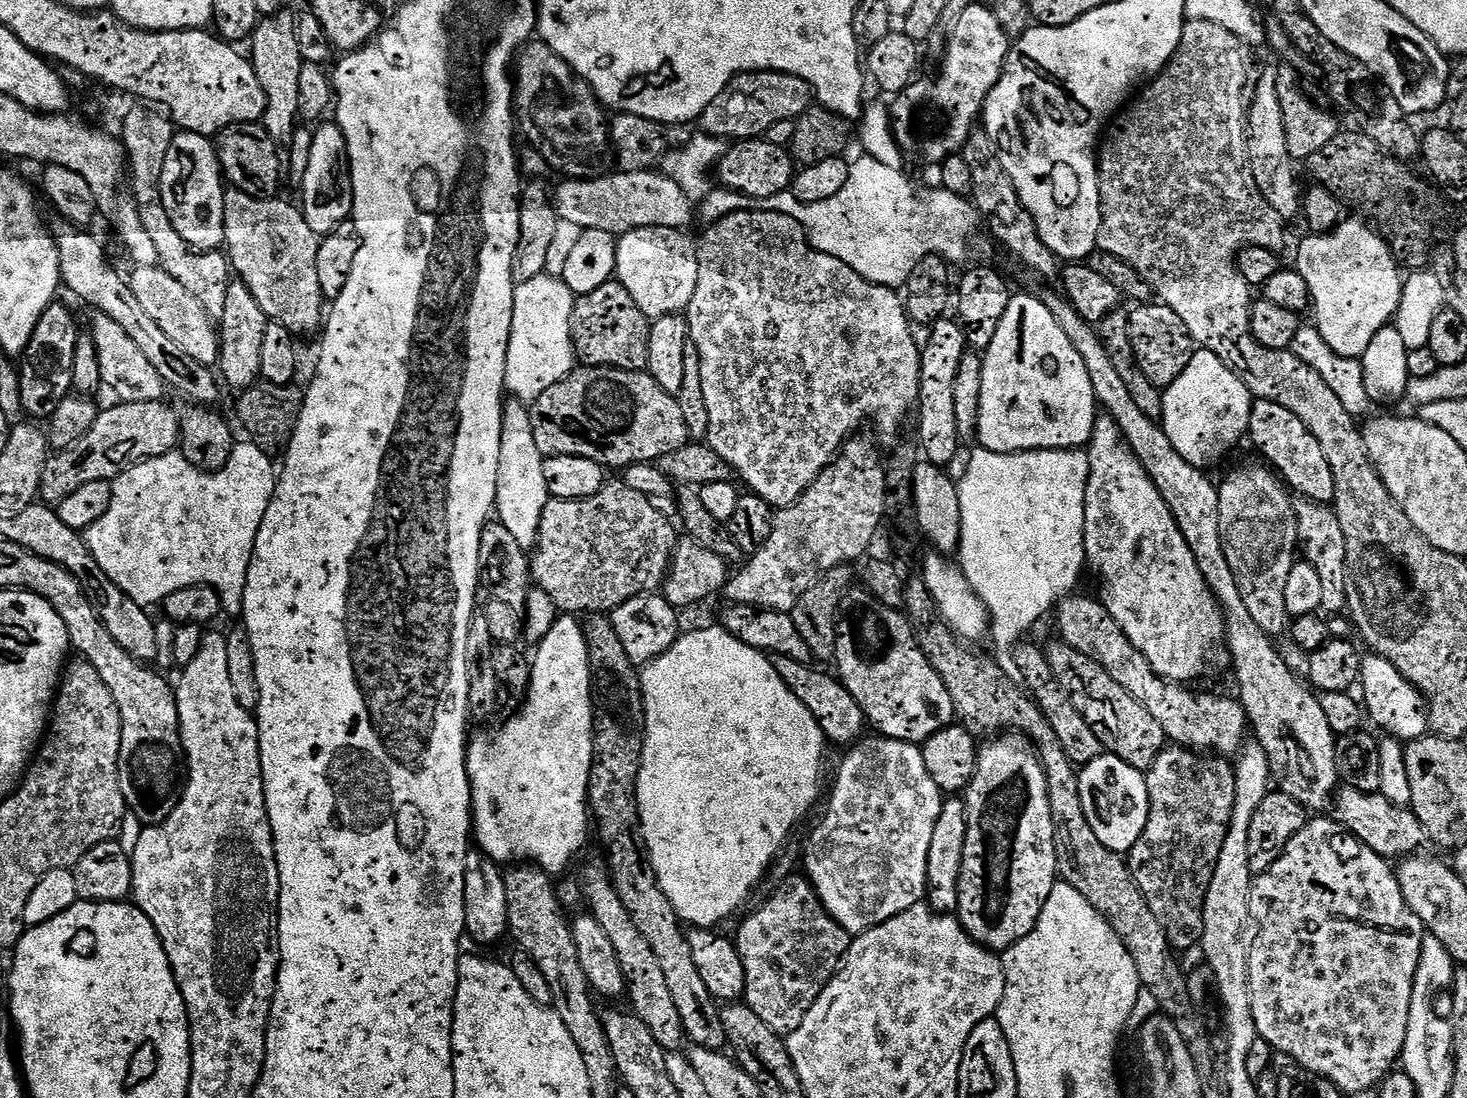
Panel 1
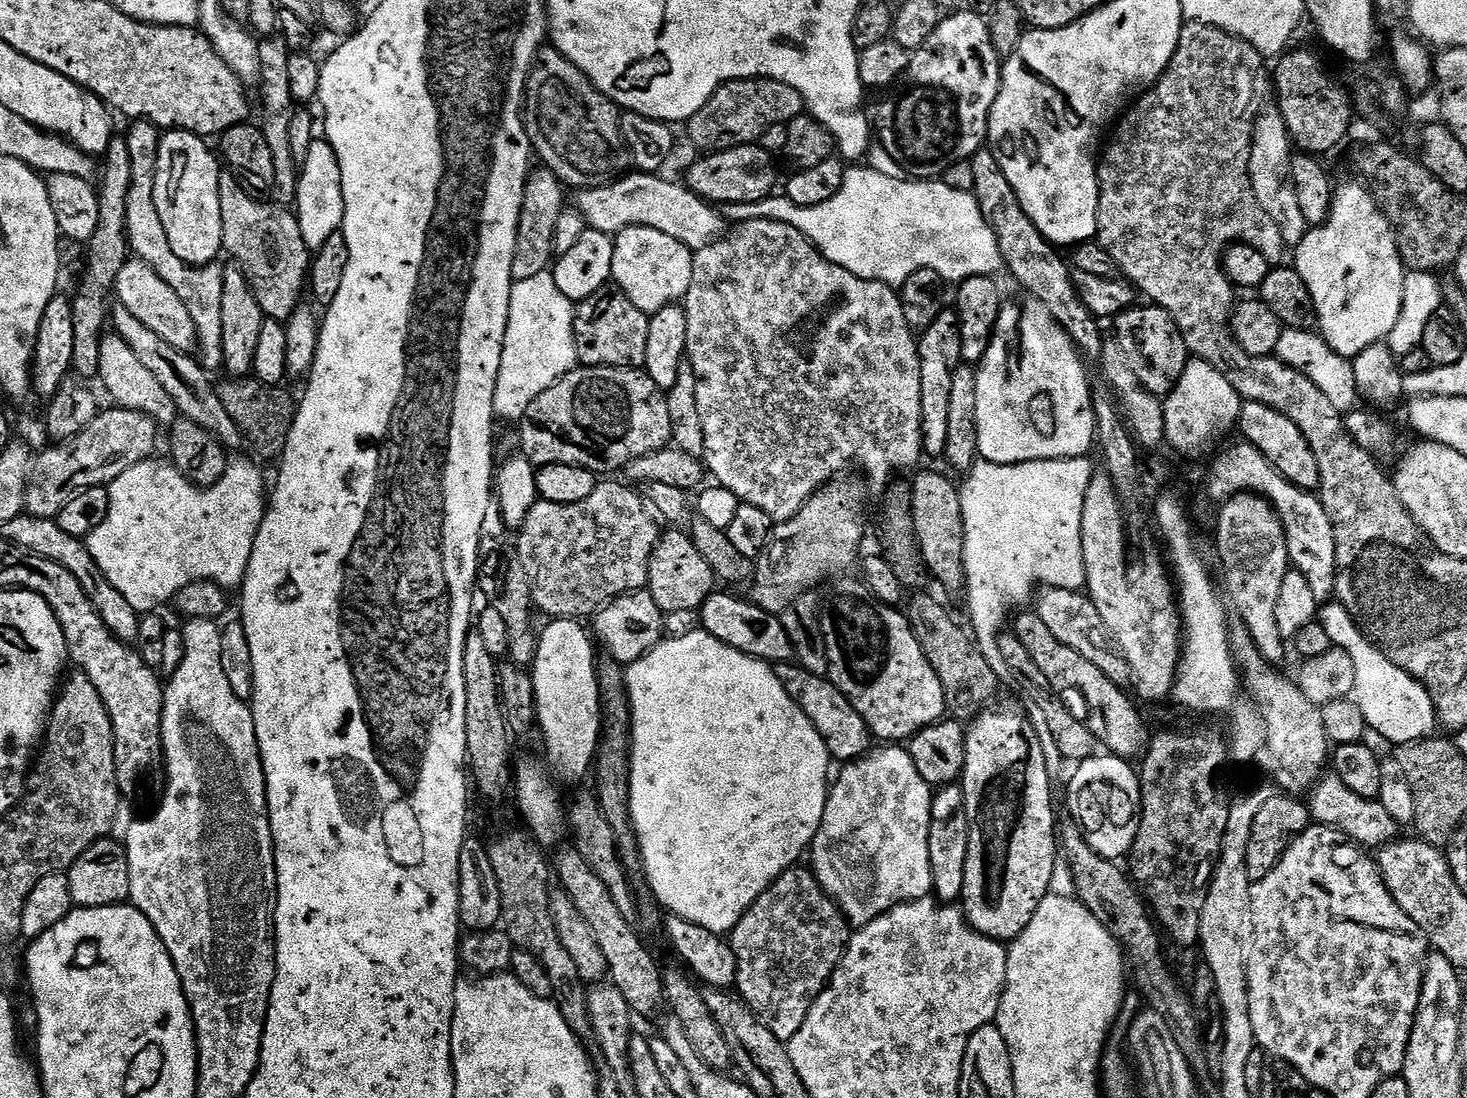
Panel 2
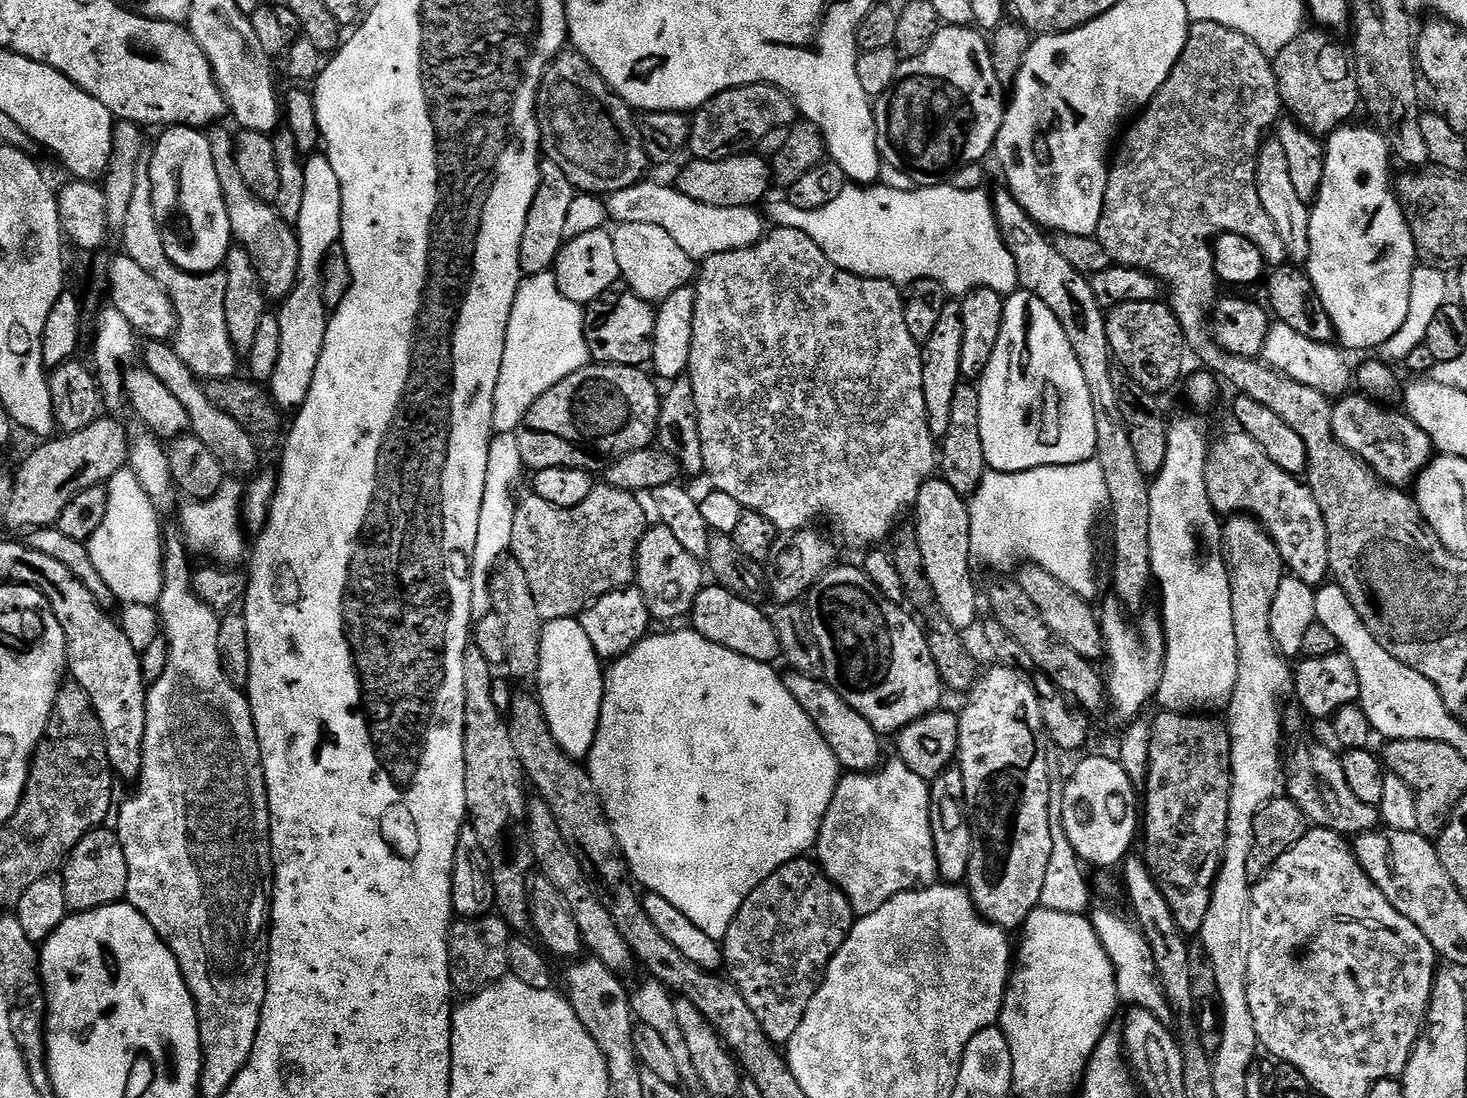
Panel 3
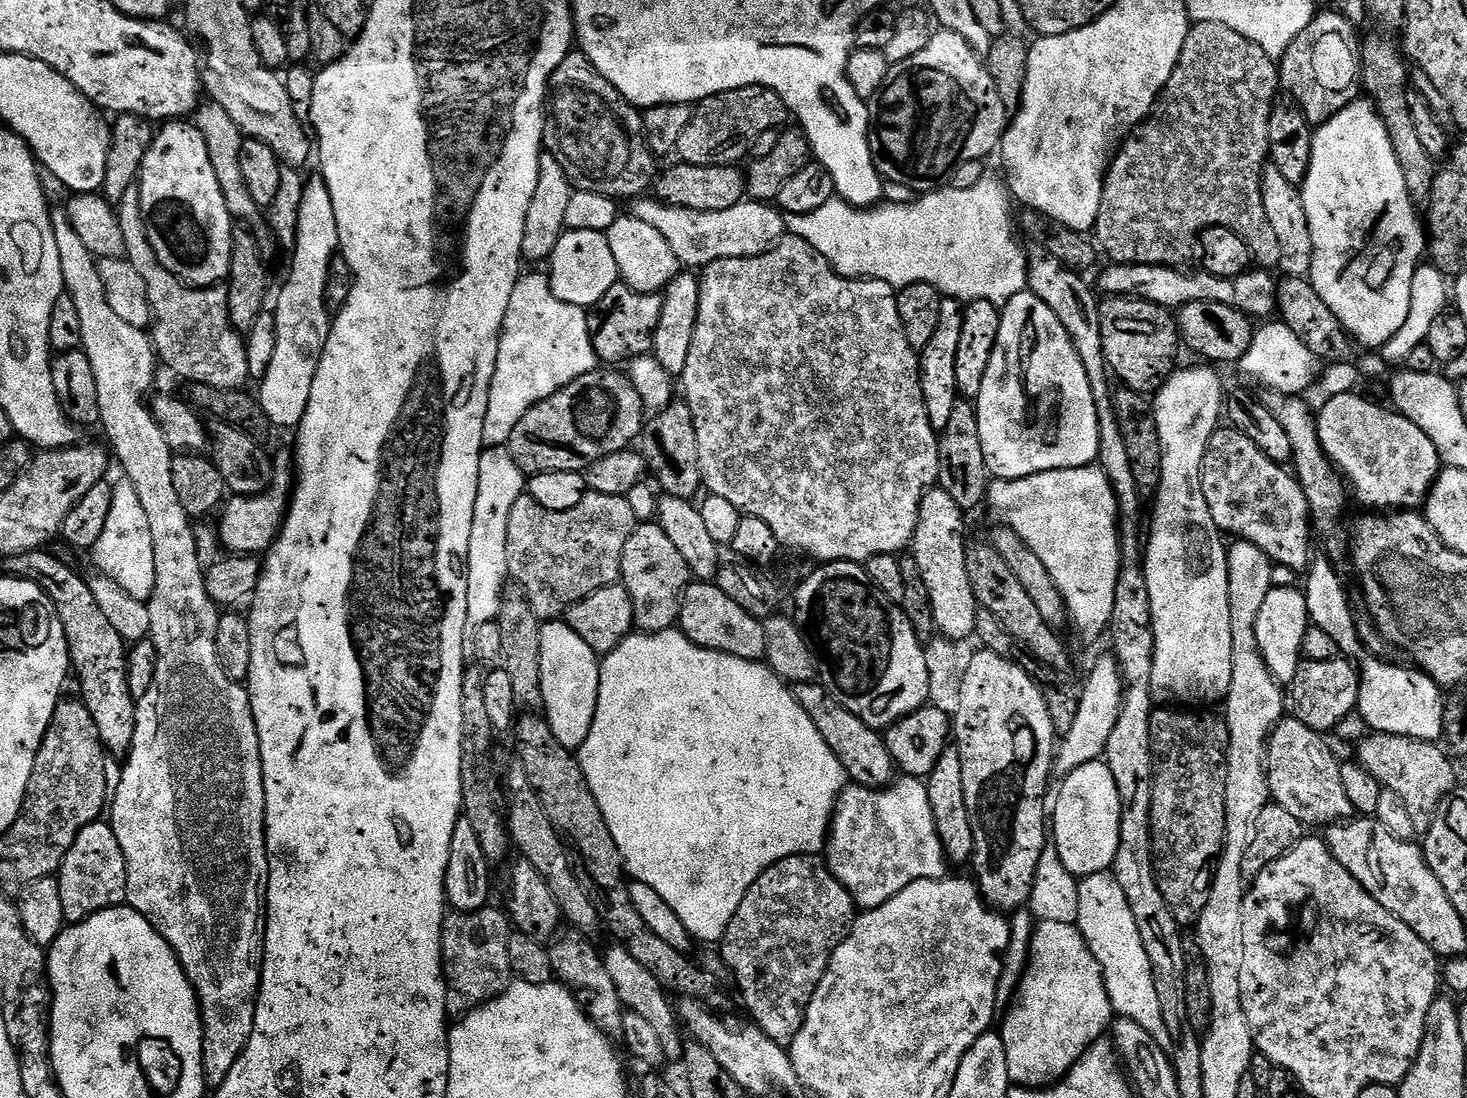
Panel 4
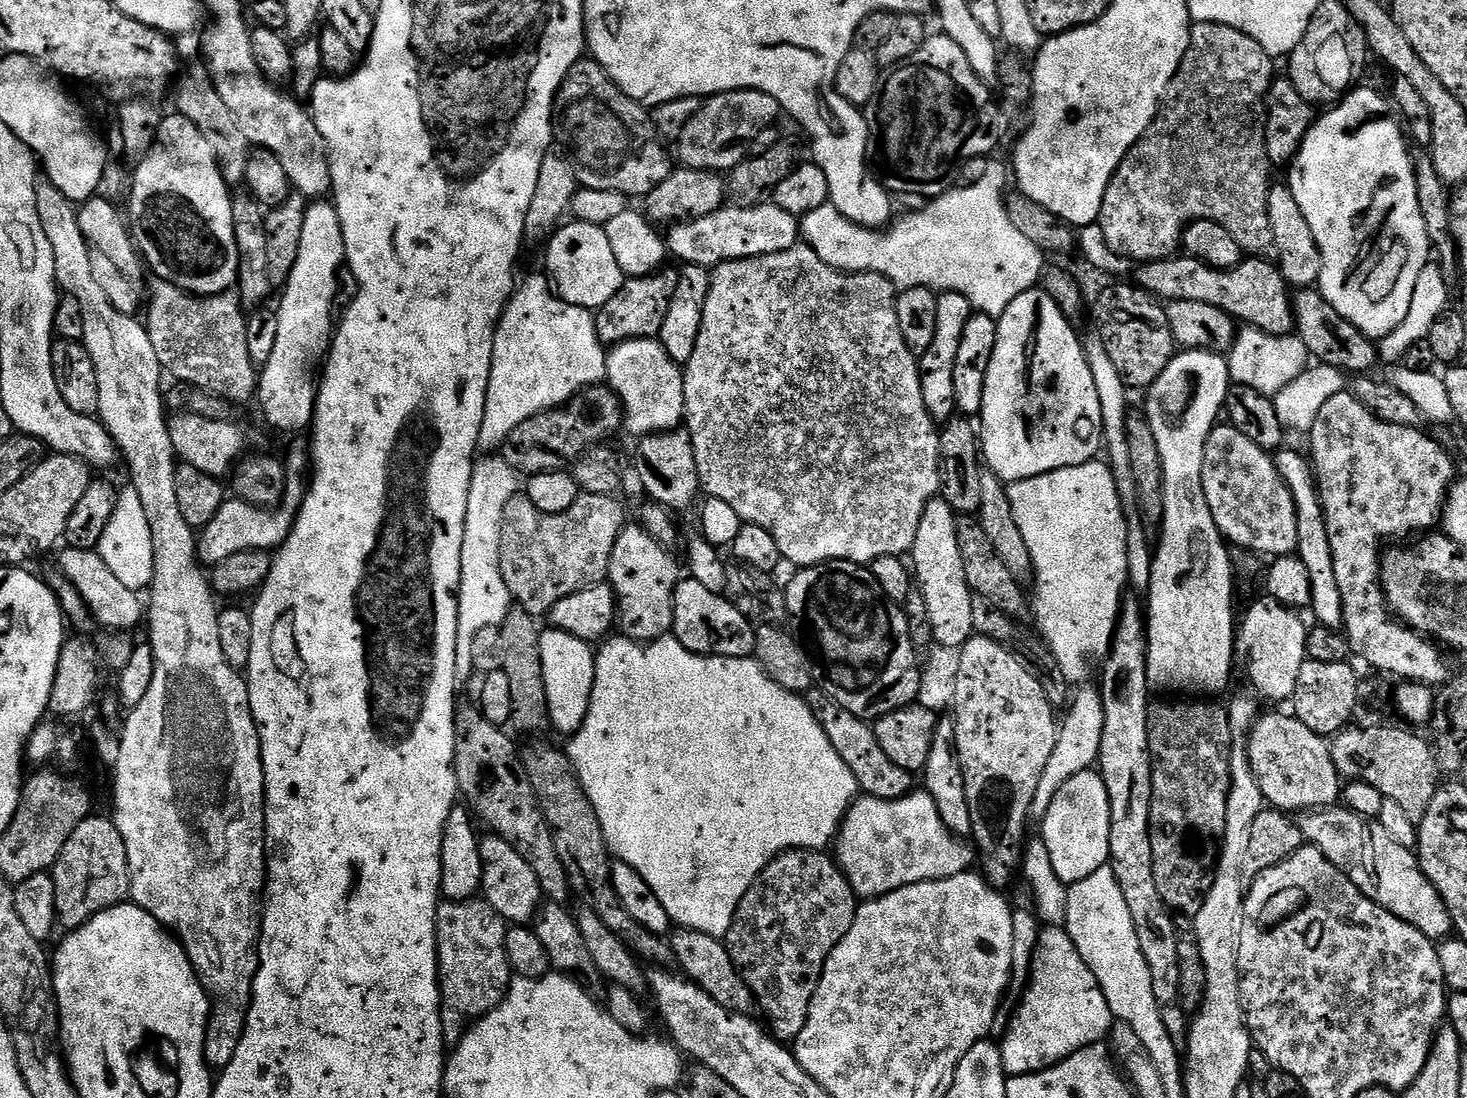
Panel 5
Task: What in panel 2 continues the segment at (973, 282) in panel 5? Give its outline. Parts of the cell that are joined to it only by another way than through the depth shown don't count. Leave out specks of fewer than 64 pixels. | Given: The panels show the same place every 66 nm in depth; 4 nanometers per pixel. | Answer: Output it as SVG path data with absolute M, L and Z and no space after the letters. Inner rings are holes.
M852 166L844 173L842 190L838 190L838 194L830 198L830 202L822 202L822 206L809 208L785 203L783 207L770 212L771 219L794 226L827 260L848 268L850 274L863 280L877 280L883 284L903 286L910 274L933 267L932 259L942 255L947 248L946 276L949 281L959 282L975 276L995 277L996 271L1001 271L1002 268L998 238L978 206L975 195L972 192L952 189L940 178L907 178L899 181L888 178L869 166Z

